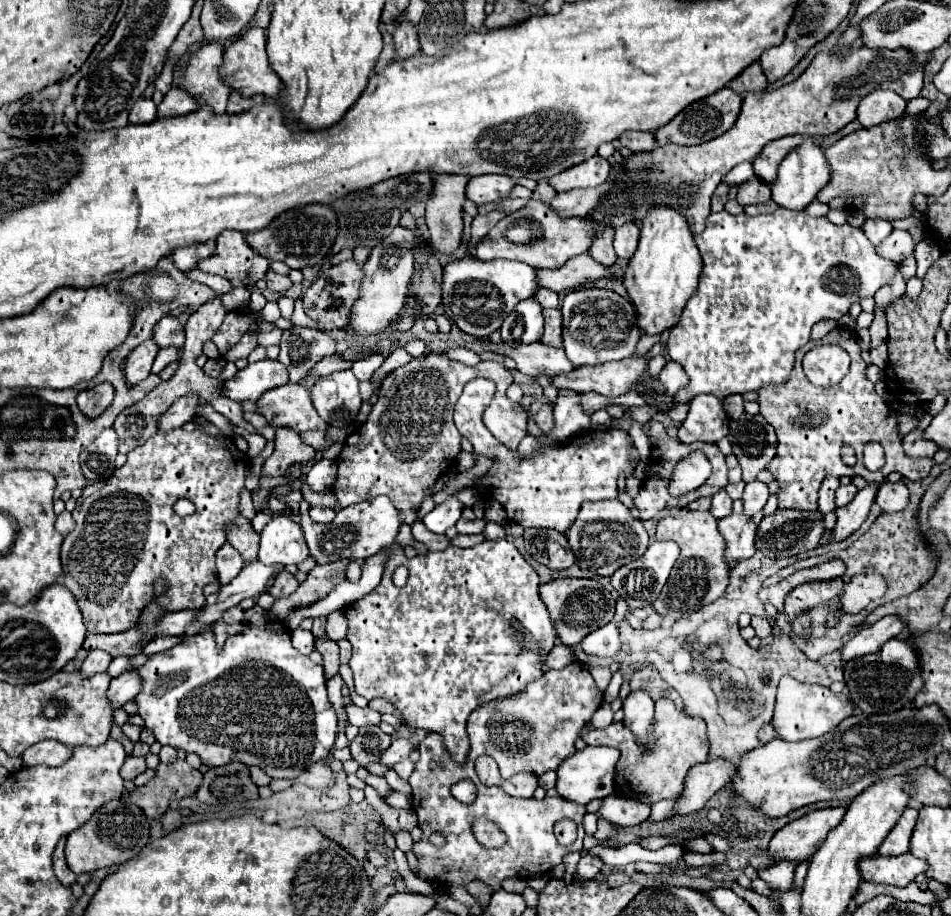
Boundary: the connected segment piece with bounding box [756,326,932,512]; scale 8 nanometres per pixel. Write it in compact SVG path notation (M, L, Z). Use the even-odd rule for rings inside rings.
M838 326L834 328L832 332L828 332L822 340L810 340L806 346L802 346L796 354L796 362L794 362L794 368L792 368L792 374L788 378L788 382L784 384L768 384L768 386L762 386L758 390L758 406L760 406L760 414L766 418L766 422L770 426L774 426L776 430L776 436L778 436L778 446L776 446L776 456L772 458L770 466L766 466L764 470L768 470L774 480L780 484L776 496L778 496L778 510L818 510L818 490L820 490L820 484L822 480L826 478L826 474L834 474L834 476L862 476L864 480L868 482L874 482L874 484L882 484L886 480L886 476L890 472L898 472L902 474L904 478L908 480L922 480L928 476L930 468L932 468L932 458L922 458L922 460L914 460L910 456L904 454L902 450L902 440L898 436L898 422L896 422L896 414L888 408L888 404L876 394L874 390L874 384L866 378L864 374L866 370L866 362L862 360L860 356L860 346L856 342L856 332L850 330L850 328L844 328L844 326ZM820 344L836 344L840 348L844 348L850 358L852 358L852 364L850 364L850 370L848 374L834 386L814 386L802 372L802 356L812 348L812 346L820 346ZM866 442L880 442L886 450L886 466L880 470L880 472L868 472L864 462L862 462L862 448ZM848 444L856 450L856 466L846 466L840 458L840 450L842 446Z

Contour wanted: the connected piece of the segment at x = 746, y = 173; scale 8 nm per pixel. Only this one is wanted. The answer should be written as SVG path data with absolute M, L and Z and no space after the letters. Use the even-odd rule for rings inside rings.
M742 162L738 166L734 166L728 174L722 176L722 182L726 182L728 186L738 186L742 182L746 182L748 178L754 176L754 170L752 170L752 164L750 162Z

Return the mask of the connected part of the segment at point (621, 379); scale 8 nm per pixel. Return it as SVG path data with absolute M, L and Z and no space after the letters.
M626 358L622 362L606 362L596 366L576 366L570 374L550 378L550 384L558 390L570 388L580 394L598 392L606 396L624 394L646 372L644 358Z

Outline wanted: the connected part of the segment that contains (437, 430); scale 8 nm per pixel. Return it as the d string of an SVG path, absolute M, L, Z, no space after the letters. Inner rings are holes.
M430 352L430 354L424 354L420 358L412 358L408 364L404 364L398 370L388 374L388 378L380 386L378 402L372 406L372 412L368 414L366 422L346 438L344 448L342 448L342 452L340 452L338 460L336 460L338 462L338 476L336 476L336 482L332 486L332 492L338 498L336 508L346 508L346 506L352 506L352 504L358 504L358 502L364 502L364 500L372 500L372 498L384 494L384 496L388 496L392 500L394 508L400 512L402 522L414 524L416 512L408 512L408 504L420 506L426 498L430 498L436 480L446 470L450 470L454 466L454 460L456 460L456 456L460 452L462 436L460 436L458 428L454 426L452 412L454 412L454 404L456 404L458 396L462 394L462 388L472 378L490 378L490 380L496 382L496 394L494 394L490 405L483 412L482 420L486 424L486 428L504 446L510 446L510 450L518 448L520 440L526 436L528 416L524 414L520 404L508 400L508 396L506 396L506 388L513 383L511 371L494 361L480 361L475 366L466 366L466 364L448 360L444 354ZM386 410L390 410L390 420L388 420L390 424L386 422L386 426L384 426L382 418L384 418L384 414L388 414Z

